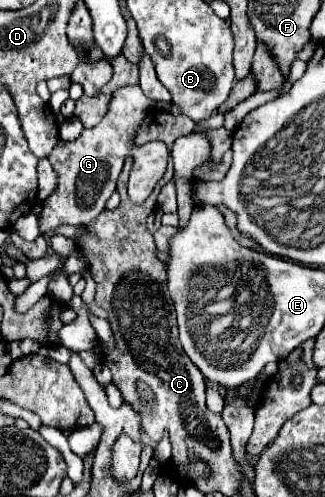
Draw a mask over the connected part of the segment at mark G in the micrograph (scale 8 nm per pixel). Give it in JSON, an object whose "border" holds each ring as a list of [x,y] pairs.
{"border":[[[137,85],[121,87],[111,95],[109,109],[99,125],[91,129],[83,129],[83,133],[75,141],[69,141],[69,143],[59,141],[53,147],[49,161],[59,175],[59,187],[49,197],[47,209],[43,211],[41,233],[55,229],[57,223],[87,225],[105,209],[107,199],[115,191],[115,183],[121,173],[125,157],[133,155],[135,151],[135,145],[133,145],[135,129],[143,123],[147,109],[153,109],[153,105],[155,103],[147,99]]]}

